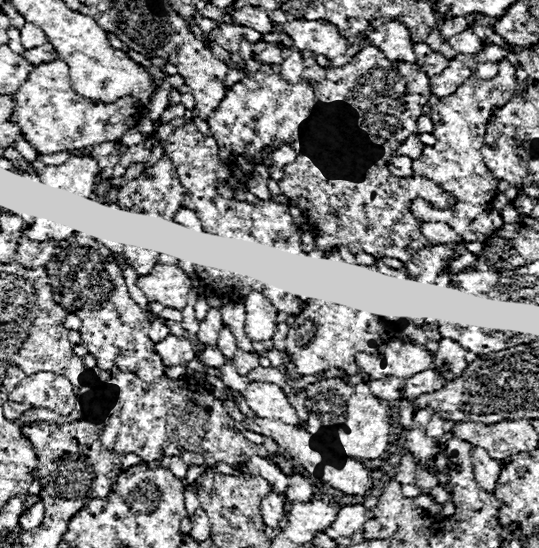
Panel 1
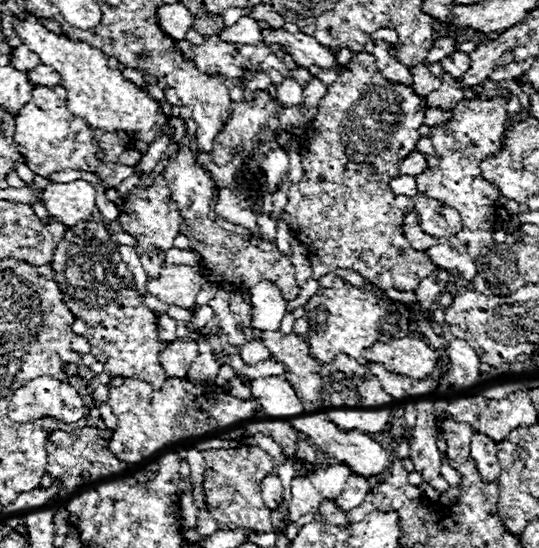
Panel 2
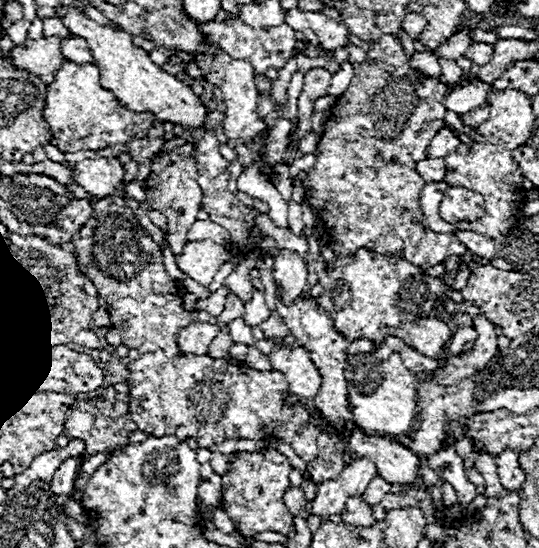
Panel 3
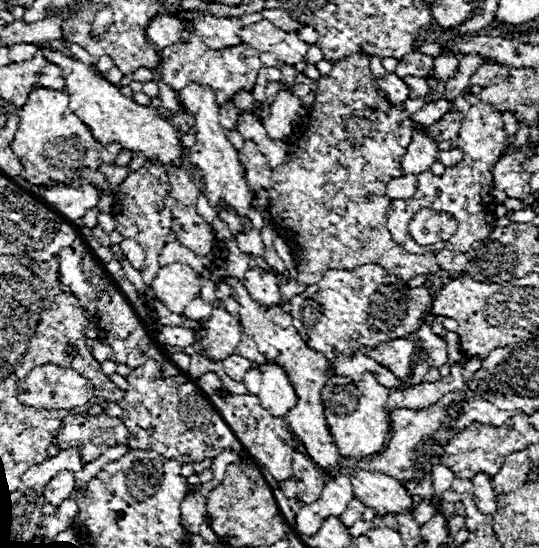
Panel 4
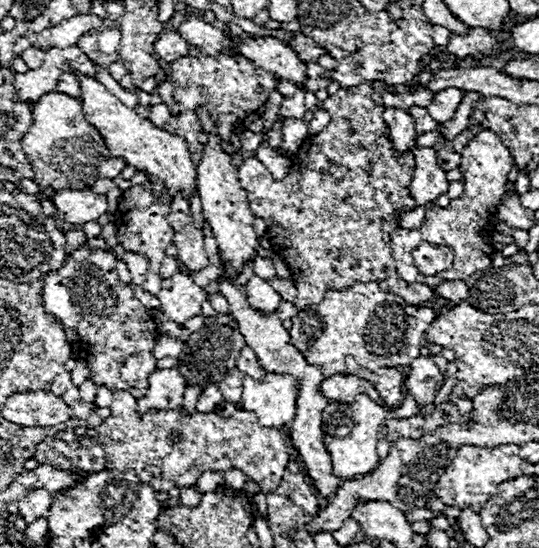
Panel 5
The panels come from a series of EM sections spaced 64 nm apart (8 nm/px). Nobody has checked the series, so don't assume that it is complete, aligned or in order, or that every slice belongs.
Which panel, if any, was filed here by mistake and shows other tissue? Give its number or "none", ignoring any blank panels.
none

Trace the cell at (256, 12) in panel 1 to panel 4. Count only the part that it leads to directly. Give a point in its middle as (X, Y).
(220, 33)

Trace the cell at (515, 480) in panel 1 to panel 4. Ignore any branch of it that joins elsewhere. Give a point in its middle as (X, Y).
(537, 484)

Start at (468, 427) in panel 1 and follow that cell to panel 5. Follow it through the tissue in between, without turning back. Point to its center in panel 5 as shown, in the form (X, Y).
(474, 474)

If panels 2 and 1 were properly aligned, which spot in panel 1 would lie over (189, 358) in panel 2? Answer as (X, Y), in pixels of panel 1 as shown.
(185, 357)

